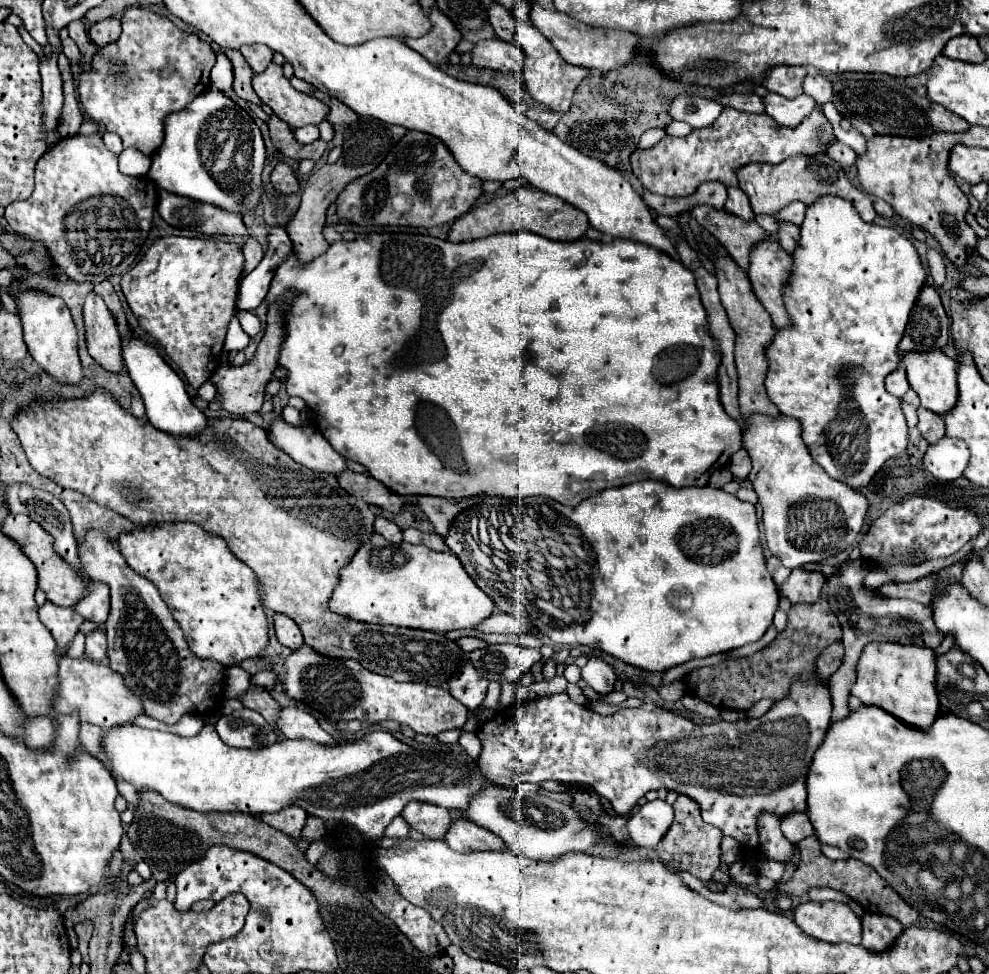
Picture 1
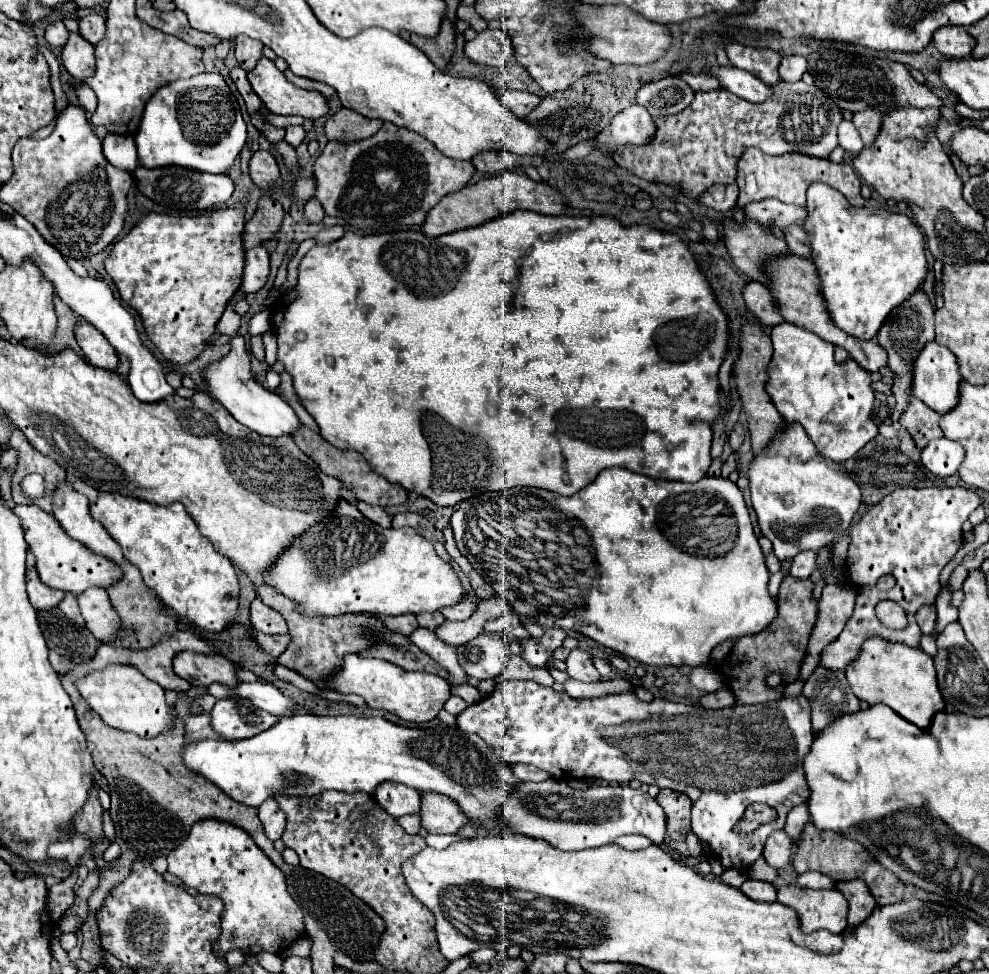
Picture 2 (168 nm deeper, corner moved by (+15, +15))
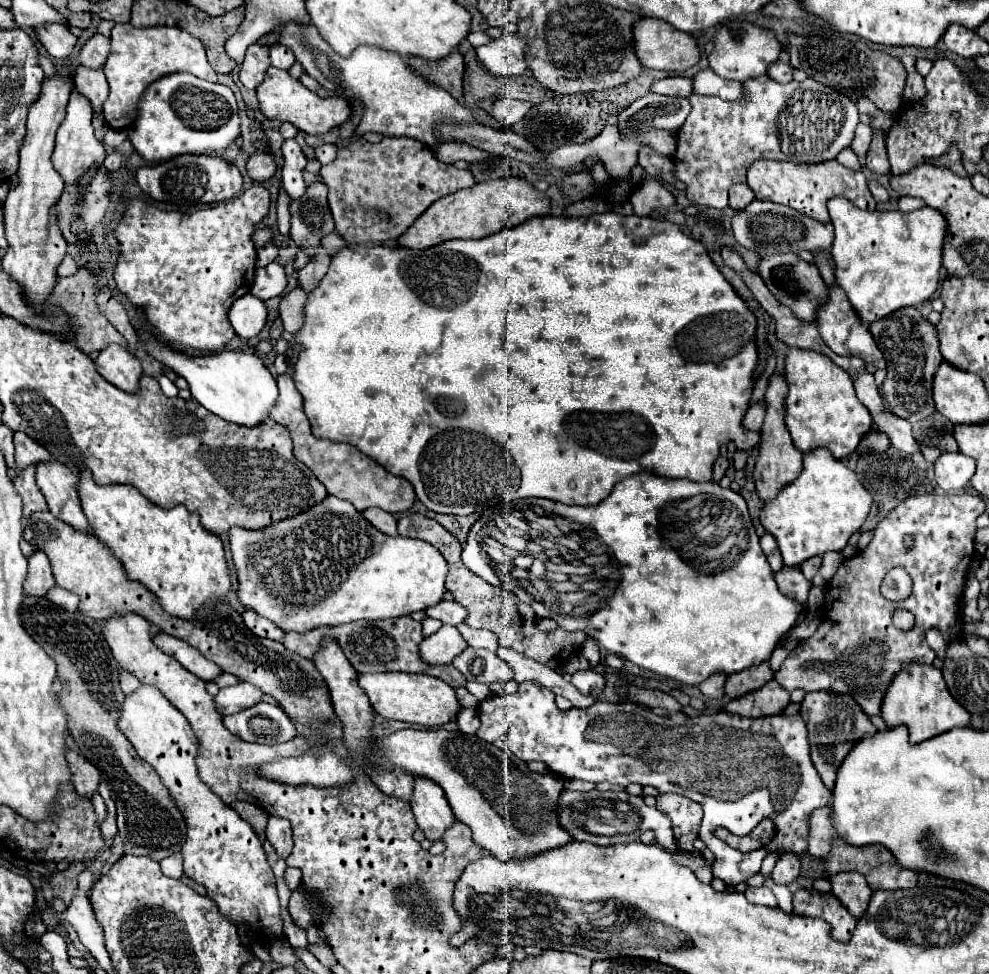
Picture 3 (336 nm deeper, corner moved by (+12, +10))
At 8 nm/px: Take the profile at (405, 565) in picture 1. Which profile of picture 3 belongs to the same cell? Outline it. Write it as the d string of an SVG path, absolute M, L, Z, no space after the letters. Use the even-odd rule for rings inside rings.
M328 495L324 501L320 501L318 505L288 517L288 519L280 519L274 525L262 527L262 529L244 529L244 527L232 527L230 531L230 551L232 551L232 561L236 567L236 575L238 575L238 601L246 607L256 611L258 615L270 619L274 625L278 625L284 633L306 633L310 629L316 627L324 627L324 625L340 625L340 623L350 623L350 621L358 621L358 619L390 619L390 617L402 617L402 615L410 615L412 611L424 611L426 607L432 607L436 603L442 601L442 595L446 591L444 581L446 581L446 573L448 573L448 563L446 559L440 555L440 551L420 539L408 539L408 537L390 537L384 535L382 531L378 531L376 527L372 527L364 515L360 511L356 511L352 507L352 503L342 501L338 497Z

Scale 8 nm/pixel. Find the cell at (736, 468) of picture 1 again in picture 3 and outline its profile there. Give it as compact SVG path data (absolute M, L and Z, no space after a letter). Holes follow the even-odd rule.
M760 399L758 403L754 403L754 405L748 409L748 413L746 413L746 417L744 417L744 427L746 427L746 429L758 431L758 429L762 427L762 423L764 423L764 411L766 411L764 407L766 407L766 401Z

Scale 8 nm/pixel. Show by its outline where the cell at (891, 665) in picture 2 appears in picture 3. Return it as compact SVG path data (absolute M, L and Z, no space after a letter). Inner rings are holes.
M912 665L912 669L904 669L904 673L894 677L884 695L882 719L890 729L906 725L912 745L928 741L952 727L972 727L972 715L950 695L942 671L934 665Z

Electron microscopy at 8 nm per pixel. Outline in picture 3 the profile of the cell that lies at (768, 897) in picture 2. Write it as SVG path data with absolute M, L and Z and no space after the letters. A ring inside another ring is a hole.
M768 887L748 889L748 891L746 891L746 897L748 897L748 901L752 901L752 903L762 903L762 905L768 905L768 907L776 907L776 897L774 897L774 893L772 893Z

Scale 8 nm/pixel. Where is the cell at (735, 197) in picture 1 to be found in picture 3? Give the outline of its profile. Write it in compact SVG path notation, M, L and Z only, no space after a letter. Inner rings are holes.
M742 183L742 185L732 185L732 189L730 189L730 207L732 207L734 211L744 209L744 207L750 205L754 199L756 199L756 195L754 195L754 191L752 191L746 183Z

